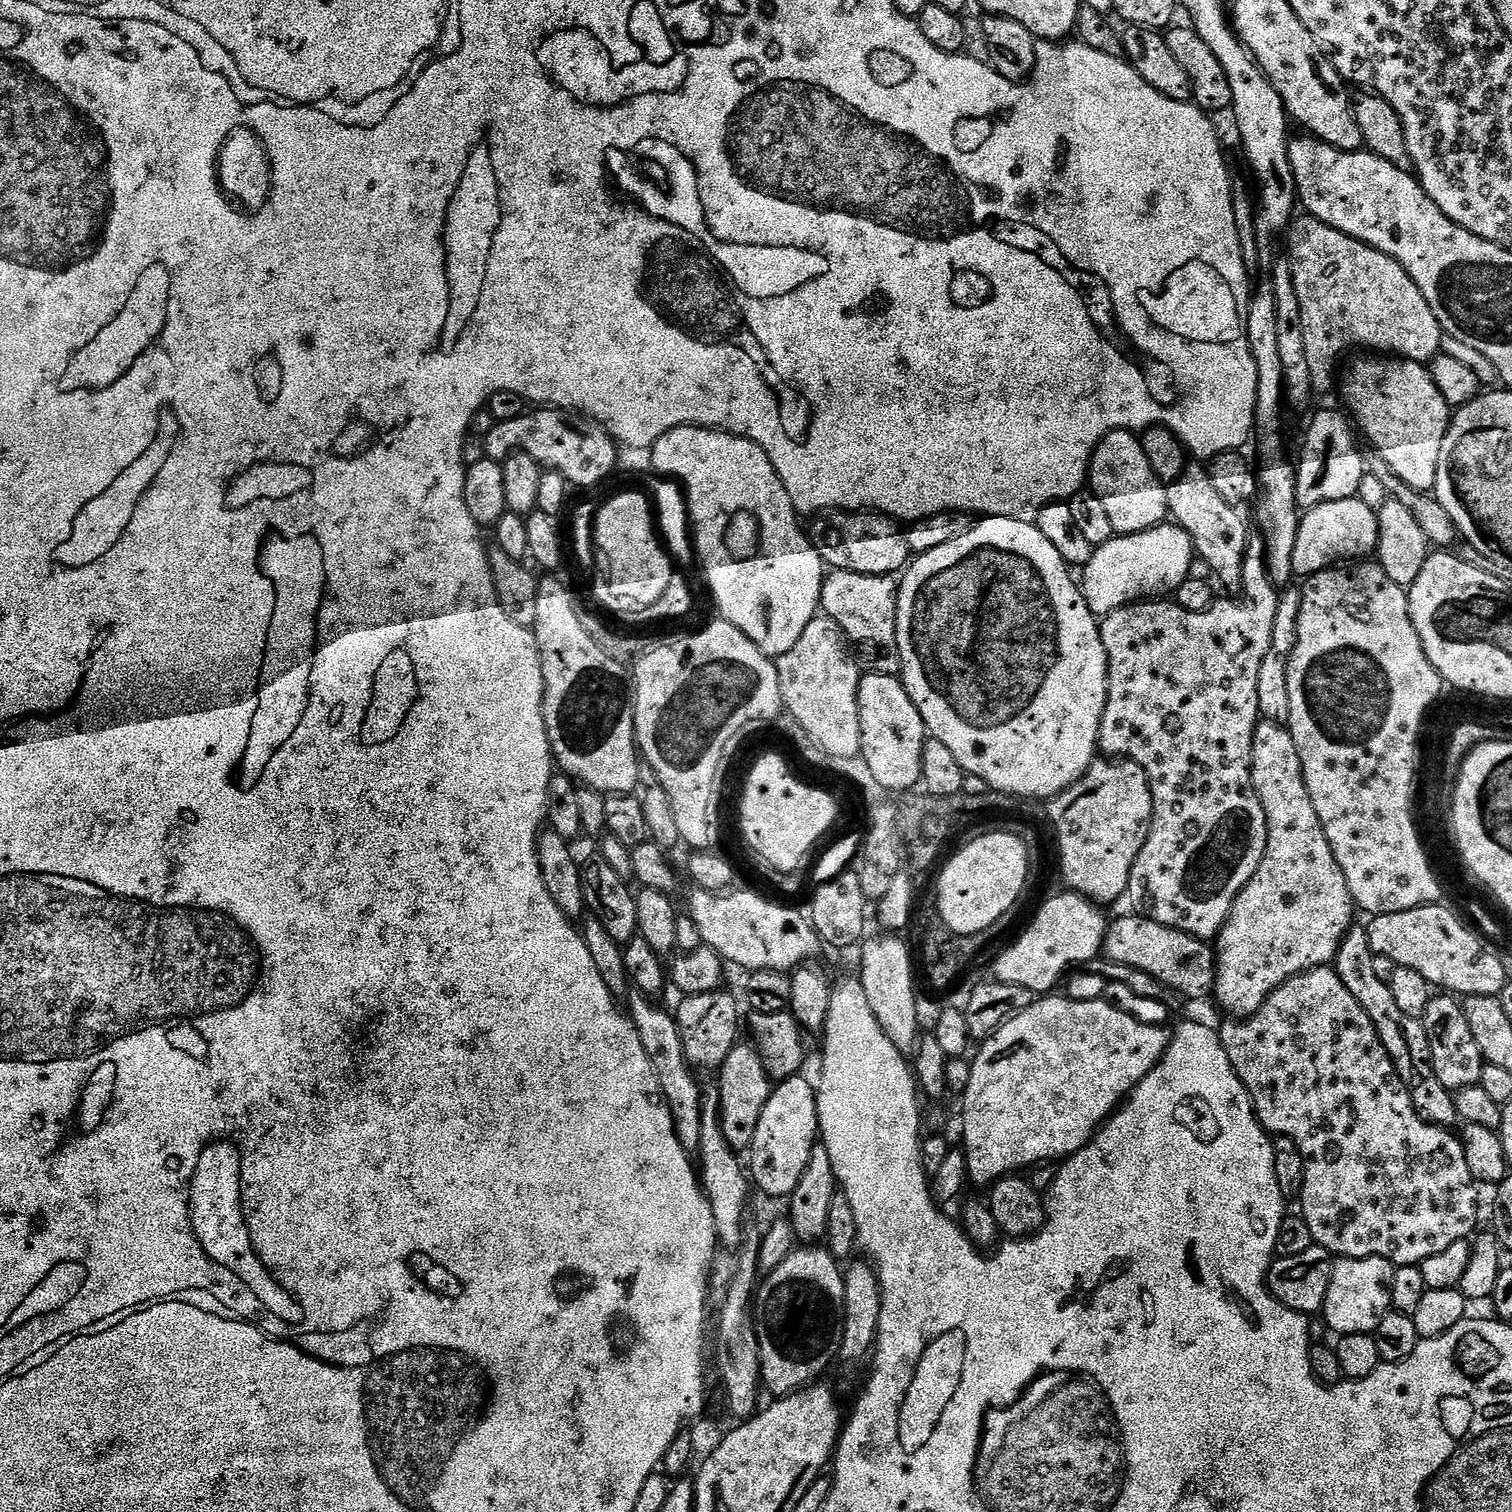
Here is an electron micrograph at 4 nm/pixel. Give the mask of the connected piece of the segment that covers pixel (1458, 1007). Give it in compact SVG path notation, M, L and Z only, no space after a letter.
M1437 995L1428 1003L1422 1019L1430 1038L1430 1054L1434 1072L1438 1074L1438 1082L1442 1082L1442 1086L1446 1086L1453 1094L1479 1085L1486 1061L1474 1038L1474 1030L1470 1030L1465 1005L1448 996Z

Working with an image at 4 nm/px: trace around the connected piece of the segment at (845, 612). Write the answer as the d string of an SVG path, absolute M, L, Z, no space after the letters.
M833 571L824 582L822 612L838 622L838 626L854 645L858 663L865 673L877 676L901 675L898 634L902 630L902 605L900 588L893 577Z

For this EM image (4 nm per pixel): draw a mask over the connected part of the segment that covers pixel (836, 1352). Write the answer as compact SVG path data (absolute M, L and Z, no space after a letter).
M805 1278L782 1280L773 1292L762 1318L758 1335L760 1375L773 1397L783 1398L805 1391L828 1367L839 1361L844 1338L844 1301Z

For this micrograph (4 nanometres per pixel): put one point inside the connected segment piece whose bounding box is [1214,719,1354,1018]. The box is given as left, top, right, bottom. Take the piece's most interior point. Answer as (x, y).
(1291, 918)

